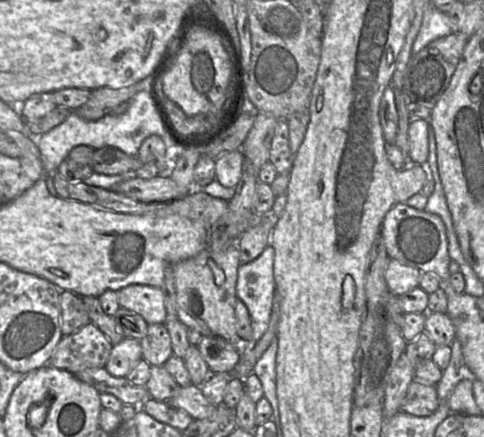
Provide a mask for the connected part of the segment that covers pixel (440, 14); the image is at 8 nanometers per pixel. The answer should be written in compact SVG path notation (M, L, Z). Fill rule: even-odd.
M432 2L424 9L421 27L412 46L412 55L421 51L430 42L453 33L446 12L437 9Z

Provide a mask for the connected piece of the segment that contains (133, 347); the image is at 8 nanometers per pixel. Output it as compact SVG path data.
M124 337L112 346L110 356L104 367L116 377L125 377L140 359L142 359L140 341L135 338Z

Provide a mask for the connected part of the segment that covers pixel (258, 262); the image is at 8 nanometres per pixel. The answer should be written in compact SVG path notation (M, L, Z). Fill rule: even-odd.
M268 244L253 261L241 263L236 283L237 297L244 302L251 317L252 338L241 343L246 352L255 348L266 332L275 295L274 279L275 250Z

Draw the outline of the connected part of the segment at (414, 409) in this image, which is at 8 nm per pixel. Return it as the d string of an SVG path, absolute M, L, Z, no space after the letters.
M414 379L409 385L401 410L417 416L429 416L439 406L437 388Z

